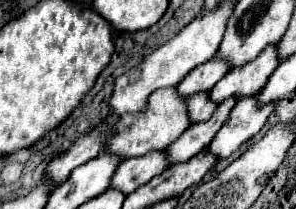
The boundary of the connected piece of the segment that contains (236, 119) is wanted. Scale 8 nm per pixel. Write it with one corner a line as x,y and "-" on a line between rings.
244,98
242,102
236,102
226,122
210,142
208,152
216,158
216,162
230,158
260,132
272,110
274,106
258,108
254,98

